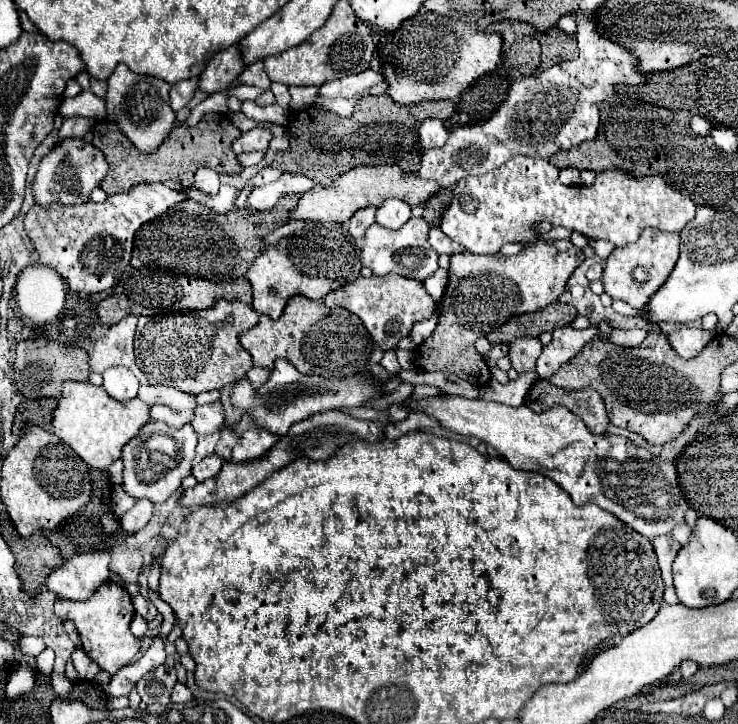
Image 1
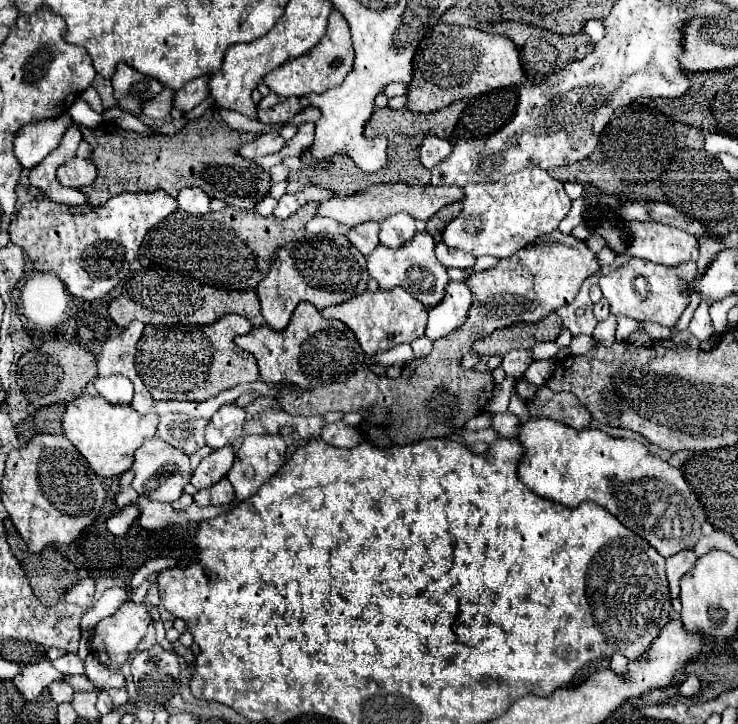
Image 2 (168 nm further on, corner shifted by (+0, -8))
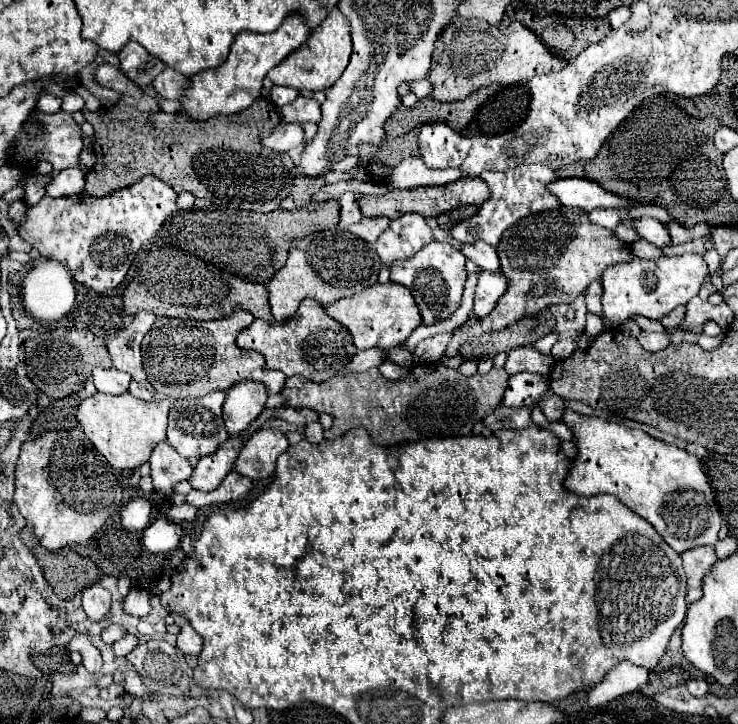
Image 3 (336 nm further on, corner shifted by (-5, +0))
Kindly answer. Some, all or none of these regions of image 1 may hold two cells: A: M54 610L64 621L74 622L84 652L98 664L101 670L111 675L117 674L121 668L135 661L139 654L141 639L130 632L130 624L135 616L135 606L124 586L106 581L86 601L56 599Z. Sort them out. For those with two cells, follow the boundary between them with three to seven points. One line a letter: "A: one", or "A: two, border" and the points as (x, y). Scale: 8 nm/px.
A: one

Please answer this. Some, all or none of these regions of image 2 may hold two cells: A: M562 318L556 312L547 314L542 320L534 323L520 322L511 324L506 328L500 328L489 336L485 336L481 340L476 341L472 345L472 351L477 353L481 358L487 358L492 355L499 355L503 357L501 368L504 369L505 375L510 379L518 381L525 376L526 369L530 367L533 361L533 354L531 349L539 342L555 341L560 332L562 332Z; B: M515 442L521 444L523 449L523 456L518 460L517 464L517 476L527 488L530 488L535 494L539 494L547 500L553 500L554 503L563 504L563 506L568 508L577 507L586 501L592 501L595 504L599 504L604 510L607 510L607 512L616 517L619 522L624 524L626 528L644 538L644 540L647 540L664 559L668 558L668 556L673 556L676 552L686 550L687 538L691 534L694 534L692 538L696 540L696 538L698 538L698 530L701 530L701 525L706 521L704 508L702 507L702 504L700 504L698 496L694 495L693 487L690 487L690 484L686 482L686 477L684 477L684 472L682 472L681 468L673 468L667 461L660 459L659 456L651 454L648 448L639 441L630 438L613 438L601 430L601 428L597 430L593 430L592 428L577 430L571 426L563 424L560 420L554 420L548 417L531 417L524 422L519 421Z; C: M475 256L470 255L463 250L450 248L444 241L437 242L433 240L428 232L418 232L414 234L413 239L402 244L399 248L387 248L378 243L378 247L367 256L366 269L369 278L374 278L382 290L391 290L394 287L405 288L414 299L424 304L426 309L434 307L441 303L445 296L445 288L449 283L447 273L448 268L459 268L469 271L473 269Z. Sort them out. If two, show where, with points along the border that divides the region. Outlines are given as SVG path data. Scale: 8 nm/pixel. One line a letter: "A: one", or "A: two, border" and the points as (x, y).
A: two, border (530, 350), (514, 348), (503, 357)
B: one
C: two, border (435, 243), (435, 257), (446, 269)

